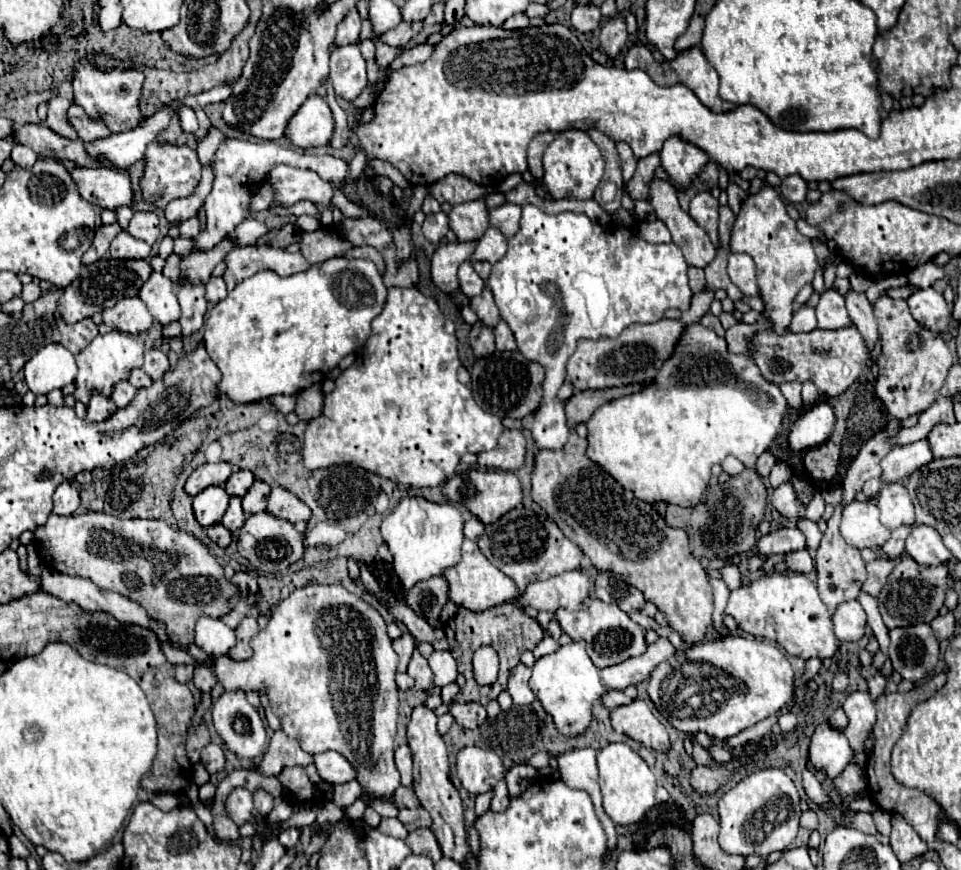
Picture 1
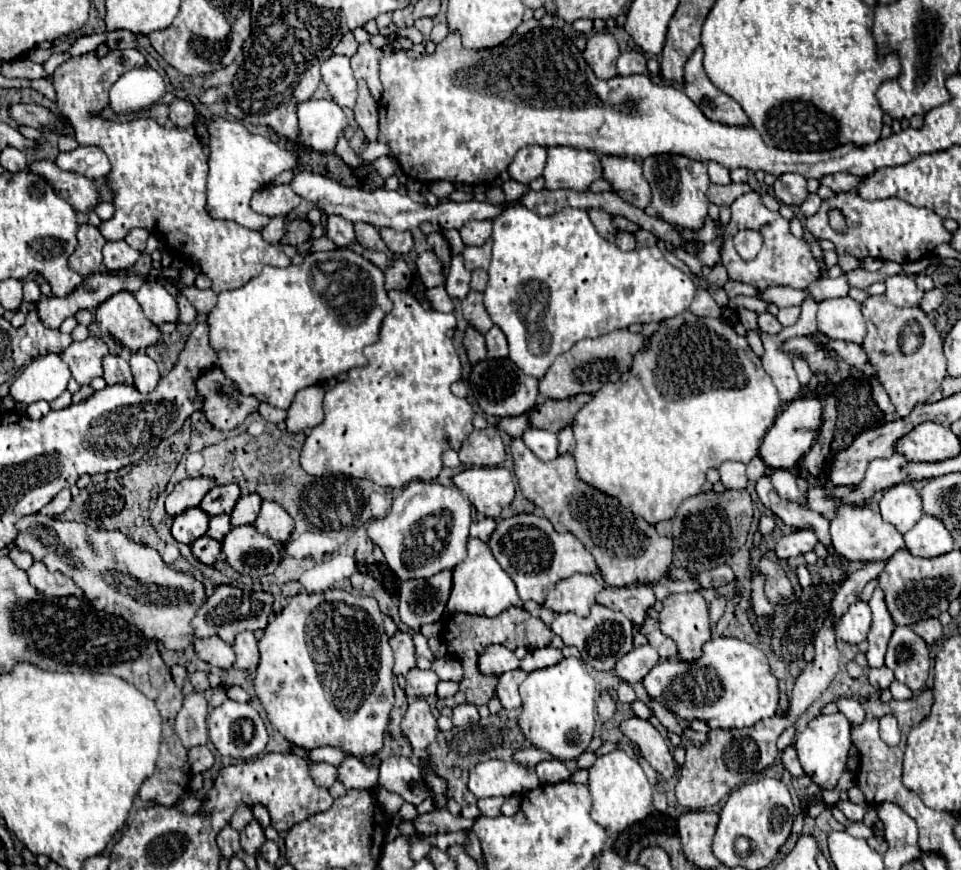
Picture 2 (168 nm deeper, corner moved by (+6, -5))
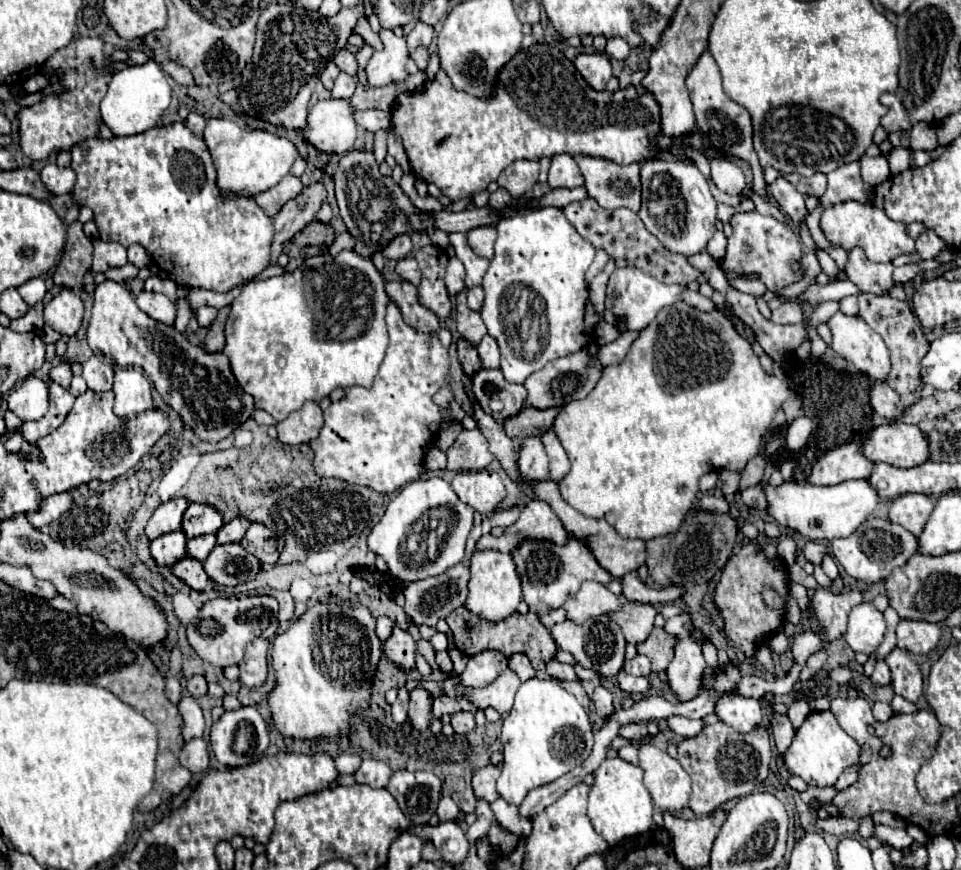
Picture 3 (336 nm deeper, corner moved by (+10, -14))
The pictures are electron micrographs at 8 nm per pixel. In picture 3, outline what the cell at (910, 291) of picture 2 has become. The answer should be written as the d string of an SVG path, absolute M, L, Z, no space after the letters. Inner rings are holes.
M860 247L848 251L848 261L842 273L858 285L860 291L876 291L876 295L886 295L886 291L894 287L892 263L872 263Z

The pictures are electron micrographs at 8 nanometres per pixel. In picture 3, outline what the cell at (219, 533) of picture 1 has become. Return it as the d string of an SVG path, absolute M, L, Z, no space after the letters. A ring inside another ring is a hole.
M184 557L180 563L172 565L172 573L194 591L204 591L208 585L208 575L204 575L204 567L202 563L196 563L196 559Z

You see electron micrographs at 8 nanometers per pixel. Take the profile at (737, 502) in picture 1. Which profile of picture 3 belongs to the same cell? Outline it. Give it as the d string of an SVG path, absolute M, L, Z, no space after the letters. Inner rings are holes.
M698 511L692 517L688 517L682 527L670 535L650 539L646 543L646 565L650 577L646 579L646 585L650 589L664 589L670 585L676 587L692 587L692 585L702 585L714 579L718 571L726 565L728 557L734 551L736 545L736 521L730 517L730 513L716 515L716 513L704 513Z

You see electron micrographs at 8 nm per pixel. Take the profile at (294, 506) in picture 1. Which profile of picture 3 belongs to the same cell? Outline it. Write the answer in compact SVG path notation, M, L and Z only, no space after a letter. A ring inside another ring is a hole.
M252 523L244 535L244 539L240 541L240 545L252 553L260 563L276 563L278 559L278 553L280 553L280 547L276 547L272 553L266 553L264 545L268 539L276 539L276 535L272 535L272 531L268 531L264 525L260 523Z

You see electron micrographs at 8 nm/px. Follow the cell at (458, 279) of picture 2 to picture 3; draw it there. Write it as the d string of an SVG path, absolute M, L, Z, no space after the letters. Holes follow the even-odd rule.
M450 257L448 269L446 269L446 287L448 293L454 297L464 289L464 265L458 257Z

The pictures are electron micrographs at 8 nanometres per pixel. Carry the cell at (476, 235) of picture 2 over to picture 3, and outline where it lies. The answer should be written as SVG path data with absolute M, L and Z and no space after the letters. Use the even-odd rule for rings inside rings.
M486 225L486 227L476 227L472 231L468 231L468 243L472 247L472 251L478 257L484 259L492 259L494 257L494 241L496 241L496 227L494 225Z

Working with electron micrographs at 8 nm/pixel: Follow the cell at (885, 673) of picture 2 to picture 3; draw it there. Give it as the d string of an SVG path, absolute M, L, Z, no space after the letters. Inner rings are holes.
M878 661L876 663L876 669L874 669L870 681L874 685L888 685L890 683L890 669L888 669L888 665L884 661Z

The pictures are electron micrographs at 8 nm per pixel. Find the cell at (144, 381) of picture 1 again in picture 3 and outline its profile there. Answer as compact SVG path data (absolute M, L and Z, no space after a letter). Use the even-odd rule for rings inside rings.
M92 355L86 363L84 363L84 373L82 373L84 381L88 383L88 389L92 391L110 391L112 389L112 377L114 371L110 365L102 363L96 355Z

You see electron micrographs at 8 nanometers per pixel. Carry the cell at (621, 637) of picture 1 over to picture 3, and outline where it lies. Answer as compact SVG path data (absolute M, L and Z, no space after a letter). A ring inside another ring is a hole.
M608 615L592 617L584 625L576 625L574 621L566 619L562 623L556 623L550 633L552 633L552 637L554 637L554 641L560 649L572 653L582 667L594 669L602 677L614 677L616 671L620 671L620 667L624 663L626 641L624 641L624 635L622 635L620 627Z

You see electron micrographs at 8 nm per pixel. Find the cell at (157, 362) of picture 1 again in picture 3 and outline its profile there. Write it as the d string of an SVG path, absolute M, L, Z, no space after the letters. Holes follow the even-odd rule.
M128 367L114 373L114 413L120 419L132 419L152 409L152 385L142 371Z

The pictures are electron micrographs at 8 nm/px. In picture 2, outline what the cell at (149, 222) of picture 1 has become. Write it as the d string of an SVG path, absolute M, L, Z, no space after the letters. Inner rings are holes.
M132 228L128 234L126 234L126 242L134 248L134 250L144 250L146 248L146 240L148 240L148 230L144 230L144 228Z

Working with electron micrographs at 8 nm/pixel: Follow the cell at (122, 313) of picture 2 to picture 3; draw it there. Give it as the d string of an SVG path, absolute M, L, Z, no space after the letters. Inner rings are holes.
M106 279L94 289L88 345L92 351L100 349L104 355L110 353L116 365L142 367L164 403L172 405L184 425L202 441L218 443L226 439L254 411L252 395L238 385L224 353L210 353L204 347L190 343L188 337L178 333L172 325L154 321L138 309L134 295L116 281Z

